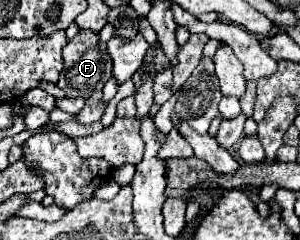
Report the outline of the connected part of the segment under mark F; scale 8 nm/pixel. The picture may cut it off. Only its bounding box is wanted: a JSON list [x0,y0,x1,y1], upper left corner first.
[57,31,111,97]

